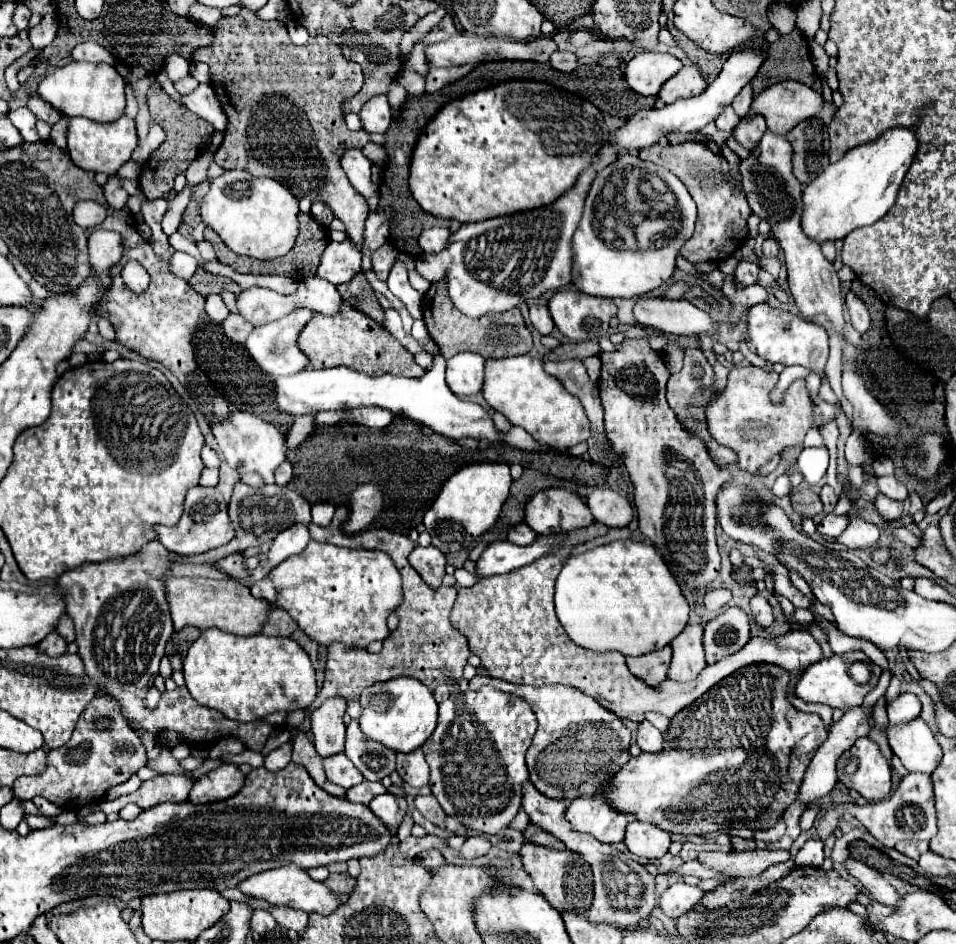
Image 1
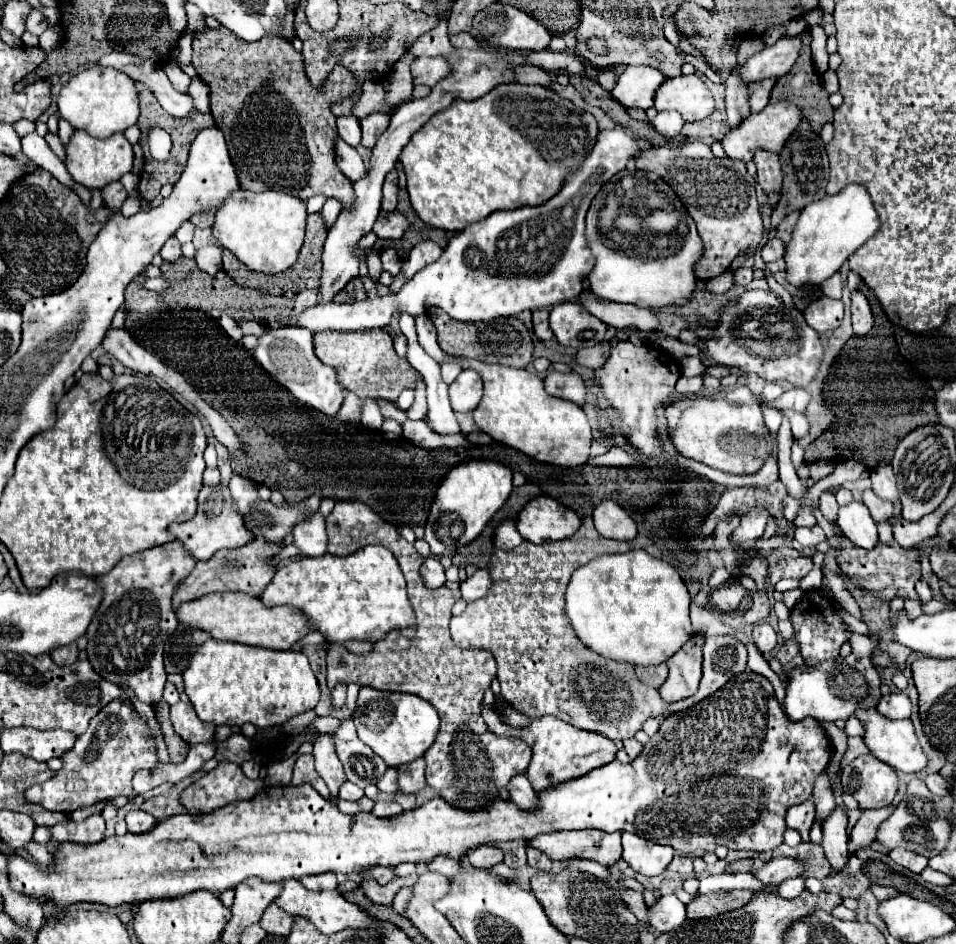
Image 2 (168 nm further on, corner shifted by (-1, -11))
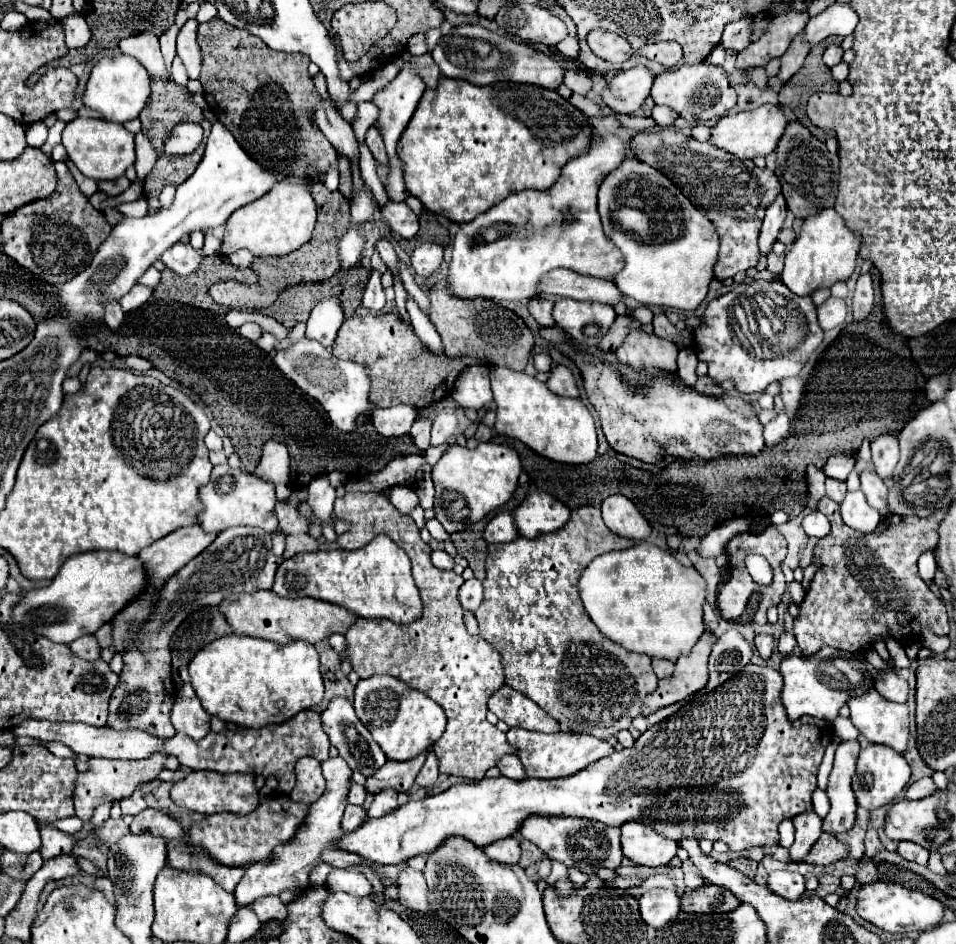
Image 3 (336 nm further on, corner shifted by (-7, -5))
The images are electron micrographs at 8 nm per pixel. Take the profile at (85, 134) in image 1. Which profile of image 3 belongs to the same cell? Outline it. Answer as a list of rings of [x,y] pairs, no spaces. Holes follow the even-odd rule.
[[[75,118],[67,122],[63,130],[63,146],[69,158],[87,178],[97,182],[115,180],[125,174],[125,170],[135,162],[135,138],[121,124],[103,122],[99,118]]]

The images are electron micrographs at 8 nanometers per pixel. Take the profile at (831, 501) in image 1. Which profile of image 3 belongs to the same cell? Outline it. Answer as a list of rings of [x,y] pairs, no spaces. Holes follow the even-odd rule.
[[[827,478],[827,480],[825,480],[825,488],[827,488],[827,496],[829,496],[831,500],[835,500],[835,502],[839,502],[839,504],[843,502],[843,498],[845,498],[845,494],[847,494],[845,482]]]

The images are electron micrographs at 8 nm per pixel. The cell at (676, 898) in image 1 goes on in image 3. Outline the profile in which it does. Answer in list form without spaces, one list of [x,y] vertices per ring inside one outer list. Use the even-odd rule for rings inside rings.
[[[655,888],[645,892],[639,898],[639,910],[643,920],[653,926],[653,928],[661,928],[665,924],[669,924],[681,910],[681,898],[675,890],[663,890],[663,888]]]

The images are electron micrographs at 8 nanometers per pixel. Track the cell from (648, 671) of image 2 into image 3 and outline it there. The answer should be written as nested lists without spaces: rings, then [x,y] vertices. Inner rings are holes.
[[[653,660],[653,670],[657,674],[657,678],[665,678],[673,674],[673,662],[669,660]]]

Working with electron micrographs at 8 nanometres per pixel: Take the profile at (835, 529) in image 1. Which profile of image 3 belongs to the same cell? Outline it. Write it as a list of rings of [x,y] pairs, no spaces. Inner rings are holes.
[[[819,510],[807,512],[807,516],[803,518],[803,530],[807,532],[807,536],[823,538],[829,534],[829,520]]]

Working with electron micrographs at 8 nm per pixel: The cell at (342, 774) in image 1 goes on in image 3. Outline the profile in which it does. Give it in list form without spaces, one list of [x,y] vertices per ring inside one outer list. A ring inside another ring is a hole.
[[[353,784],[351,790],[349,790],[349,804],[357,804],[361,806],[365,802],[365,796],[367,796],[367,790],[359,784]]]

